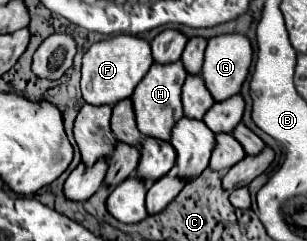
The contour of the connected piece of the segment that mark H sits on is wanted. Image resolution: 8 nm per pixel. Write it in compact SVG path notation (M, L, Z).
M171 62L171 66L159 66L153 64L149 74L139 82L135 88L135 94L131 96L135 116L137 116L137 128L145 136L169 140L173 124L183 116L183 106L181 106L181 86L185 82L187 72L183 70L183 62Z

